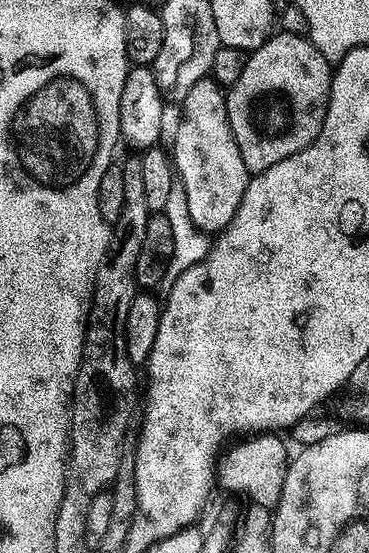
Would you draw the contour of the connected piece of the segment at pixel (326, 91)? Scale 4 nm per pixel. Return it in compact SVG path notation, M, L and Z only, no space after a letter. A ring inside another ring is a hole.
M274 32L266 42L260 44L255 50L249 51L246 63L244 64L244 72L240 72L239 78L236 79L236 84L232 84L225 91L226 119L232 128L232 136L236 140L236 148L240 148L240 160L244 160L244 168L246 169L247 175L253 176L259 174L268 168L272 168L272 164L280 164L280 160L288 160L288 156L292 156L296 152L308 148L308 144L312 144L312 140L316 140L316 136L324 124L324 116L326 115L328 104L330 103L331 73L332 63L315 48L314 43L310 41L309 37L300 34Z

